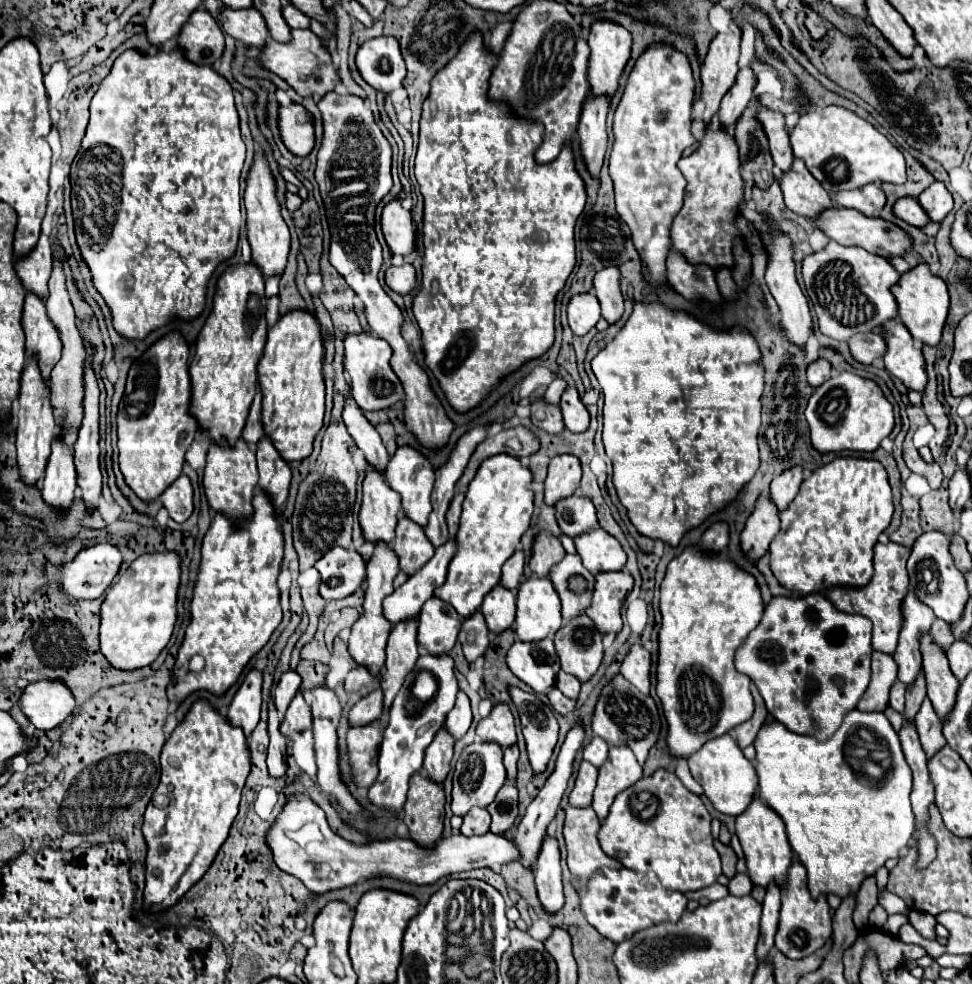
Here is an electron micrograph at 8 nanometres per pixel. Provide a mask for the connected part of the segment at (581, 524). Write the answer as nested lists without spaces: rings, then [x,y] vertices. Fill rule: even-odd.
[[[573,493],[567,499],[559,499],[555,503],[555,517],[561,531],[567,533],[569,537],[581,535],[583,531],[589,531],[599,525],[591,499],[579,493]]]

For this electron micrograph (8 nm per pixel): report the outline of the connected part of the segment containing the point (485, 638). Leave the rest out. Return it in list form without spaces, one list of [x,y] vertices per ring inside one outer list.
[[[479,611],[471,619],[467,619],[467,623],[461,625],[459,643],[463,645],[463,653],[469,663],[475,663],[475,659],[479,659],[485,653],[489,645],[489,631]]]

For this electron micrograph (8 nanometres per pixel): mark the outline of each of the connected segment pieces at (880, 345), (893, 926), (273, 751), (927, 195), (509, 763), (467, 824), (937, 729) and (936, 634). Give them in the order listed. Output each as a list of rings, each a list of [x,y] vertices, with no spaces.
[[[877,333],[853,335],[853,337],[847,341],[847,345],[849,345],[851,357],[853,357],[857,363],[863,363],[863,365],[869,365],[869,363],[873,363],[873,359],[883,357],[883,351],[885,351],[883,337],[877,335]]]
[[[889,915],[887,923],[883,925],[883,931],[887,931],[889,935],[897,935],[899,927],[901,927],[905,921],[907,921],[907,917],[905,917],[905,915]]]
[[[269,699],[269,721],[267,721],[267,731],[269,731],[269,753],[267,753],[267,767],[269,767],[269,773],[273,777],[281,777],[285,775],[287,771],[287,763],[285,763],[285,745],[287,745],[287,739],[281,735],[279,731],[279,713],[275,709],[275,703]]]
[[[933,181],[921,195],[919,195],[919,205],[925,209],[929,219],[933,223],[941,223],[945,215],[953,209],[953,197],[947,191],[947,187],[939,181]]]
[[[511,745],[505,749],[505,757],[503,757],[503,763],[505,763],[505,769],[507,769],[507,777],[511,781],[515,781],[515,775],[517,775],[517,759],[519,759],[519,749],[517,745]]]
[[[475,807],[463,817],[461,833],[463,835],[485,835],[489,831],[489,823],[491,823],[491,817],[489,817],[487,809]]]
[[[929,699],[923,701],[921,711],[915,717],[915,727],[917,727],[917,733],[919,733],[921,747],[927,753],[927,759],[931,759],[937,751],[941,751],[945,747],[945,739],[943,739],[943,733],[941,733],[941,719],[933,711]]]
[[[939,619],[933,623],[933,627],[931,627],[931,631],[929,631],[931,635],[933,635],[933,639],[935,639],[935,643],[939,643],[943,649],[947,649],[955,639],[953,639],[953,633],[951,633],[951,625],[947,625],[947,623],[941,623]]]

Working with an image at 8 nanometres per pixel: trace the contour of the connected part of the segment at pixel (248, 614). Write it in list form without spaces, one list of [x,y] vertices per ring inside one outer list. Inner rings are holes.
[[[263,491],[255,493],[253,507],[253,517],[243,523],[217,513],[203,537],[201,563],[191,597],[191,621],[177,653],[173,681],[167,687],[169,701],[177,705],[195,691],[223,695],[281,623],[277,577],[283,559],[283,533]],[[193,655],[205,659],[205,667],[199,673],[189,669]]]

